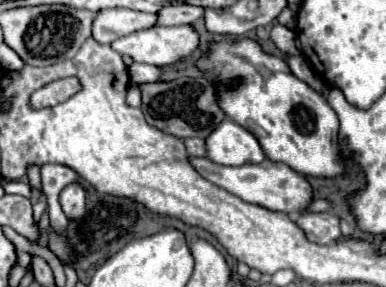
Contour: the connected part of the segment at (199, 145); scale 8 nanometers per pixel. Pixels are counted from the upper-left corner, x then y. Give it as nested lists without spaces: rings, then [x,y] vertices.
[[[184,138],[182,140],[190,156],[206,156],[204,154],[204,140],[202,138]]]

